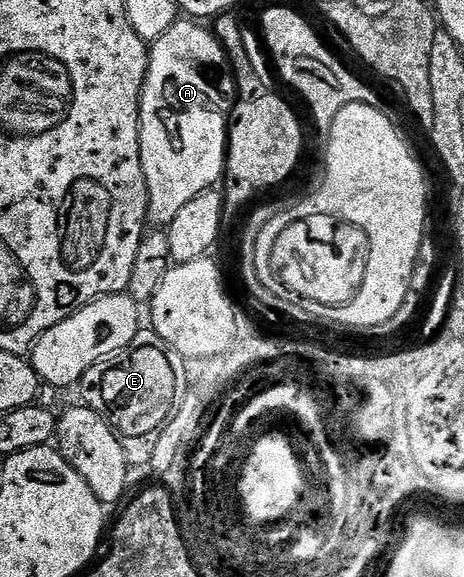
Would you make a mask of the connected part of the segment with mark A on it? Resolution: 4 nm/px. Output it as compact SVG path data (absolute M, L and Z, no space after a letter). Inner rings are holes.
M181 19L177 24L167 31L157 41L152 42L149 51L149 66L145 75L145 82L141 88L141 134L139 143L141 144L141 162L143 163L143 175L147 183L147 195L149 196L149 210L147 212L147 221L153 227L167 227L195 199L195 195L206 193L208 189L214 188L222 180L225 172L225 150L229 144L229 115L231 112L231 102L234 100L237 91L237 82L234 81L232 72L229 68L229 58L225 55L225 49L221 42L217 40L212 32L204 29L204 24L198 23L193 19Z

